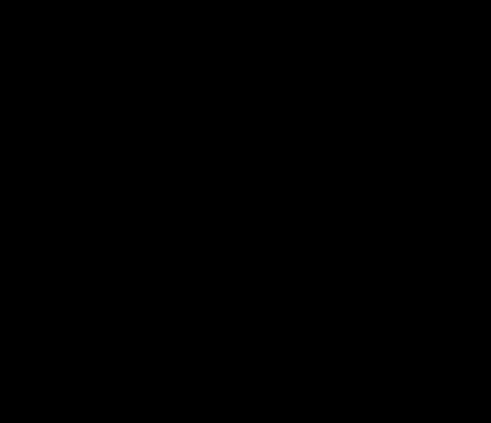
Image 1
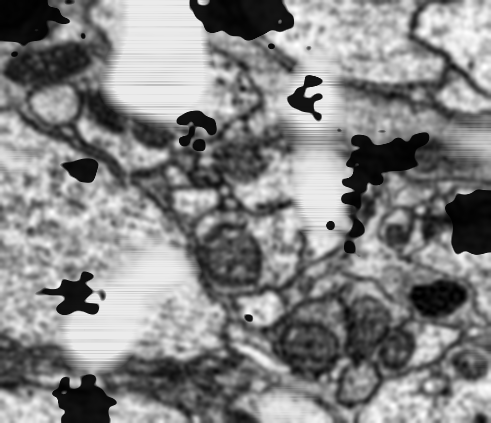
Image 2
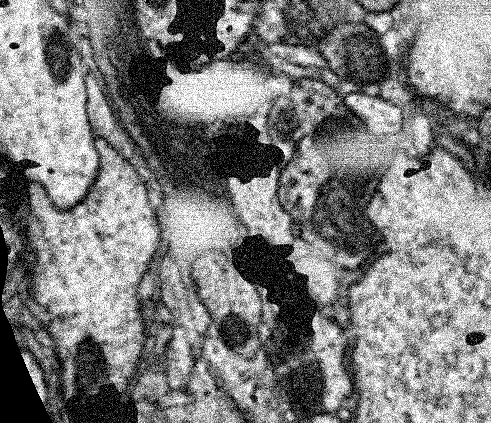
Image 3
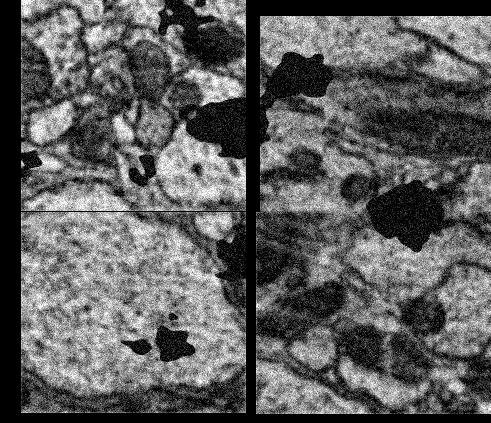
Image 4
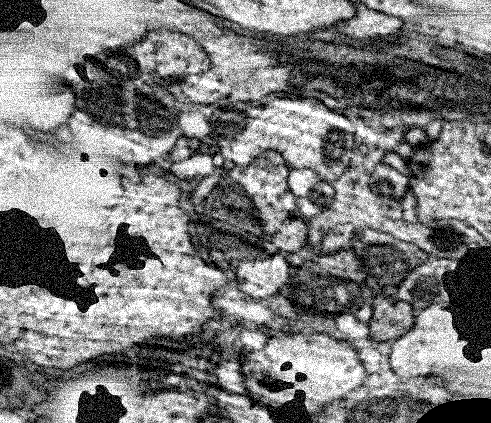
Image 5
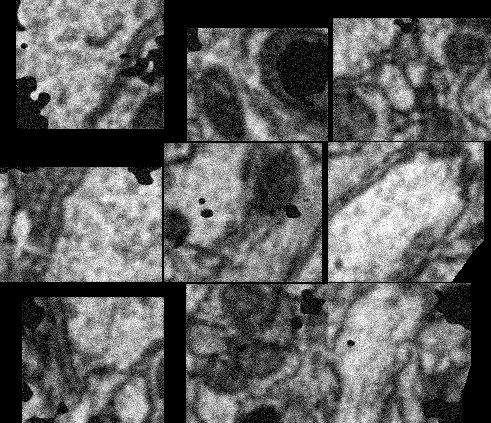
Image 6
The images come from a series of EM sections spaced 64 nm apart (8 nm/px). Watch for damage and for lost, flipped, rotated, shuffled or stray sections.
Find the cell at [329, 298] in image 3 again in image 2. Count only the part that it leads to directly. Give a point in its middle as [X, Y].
[193, 204]

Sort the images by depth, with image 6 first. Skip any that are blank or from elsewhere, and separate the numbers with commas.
6, 2, 4, 5, 3

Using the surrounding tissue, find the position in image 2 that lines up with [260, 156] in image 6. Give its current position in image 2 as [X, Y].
[276, 148]

